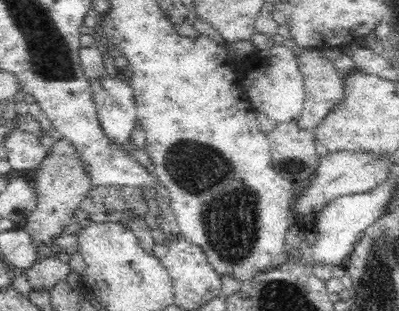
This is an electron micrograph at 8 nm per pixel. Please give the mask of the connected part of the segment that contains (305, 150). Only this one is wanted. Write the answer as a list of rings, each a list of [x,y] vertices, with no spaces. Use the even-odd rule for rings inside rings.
[[[292,120],[276,124],[274,130],[266,132],[265,135],[270,141],[271,168],[283,179],[300,185],[314,175],[314,171],[318,169],[318,159],[320,159],[316,153],[317,137],[314,130],[302,130],[298,128],[297,120]]]

